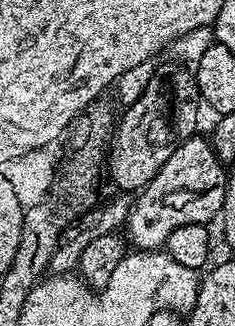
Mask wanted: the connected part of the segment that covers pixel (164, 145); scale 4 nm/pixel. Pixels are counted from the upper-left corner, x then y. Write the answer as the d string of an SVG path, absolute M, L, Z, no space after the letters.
M184 66L165 67L154 70L140 99L124 108L125 116L120 116L116 124L115 132L107 152L107 179L117 186L116 190L121 193L137 193L145 187L163 169L167 157L179 149L183 141L194 138L197 127L197 107L199 108L199 96L197 93L197 81L192 70L184 71Z

